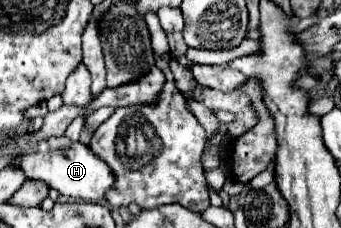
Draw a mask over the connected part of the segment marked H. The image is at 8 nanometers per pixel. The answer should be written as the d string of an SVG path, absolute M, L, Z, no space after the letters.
M54 137L42 141L36 151L28 151L24 157L20 157L16 161L16 167L22 167L28 179L42 179L66 197L92 203L102 201L116 183L116 177L110 171L110 167L106 167L106 163L98 159L88 145L74 143L68 137Z

